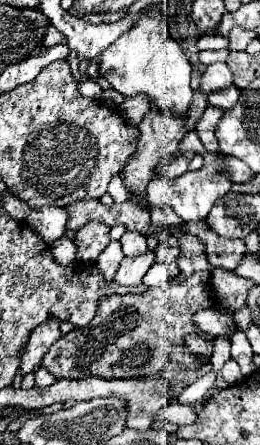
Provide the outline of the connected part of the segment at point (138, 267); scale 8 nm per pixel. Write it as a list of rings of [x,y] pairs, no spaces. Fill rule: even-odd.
[[[143,253],[135,257],[125,257],[119,265],[115,281],[121,285],[139,285],[149,267],[155,261],[155,253]]]

